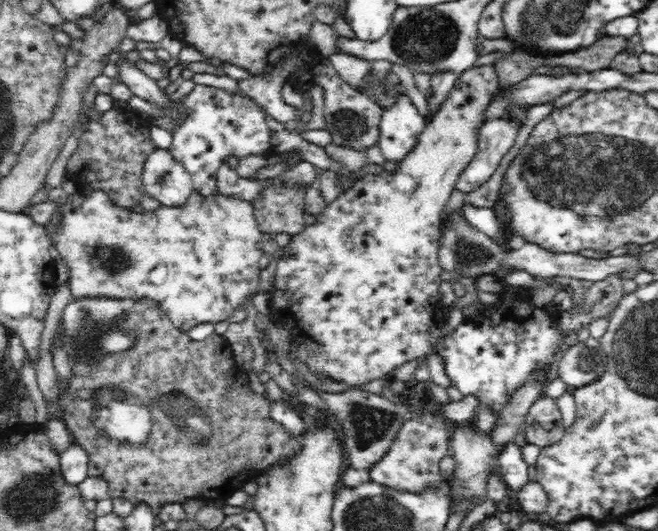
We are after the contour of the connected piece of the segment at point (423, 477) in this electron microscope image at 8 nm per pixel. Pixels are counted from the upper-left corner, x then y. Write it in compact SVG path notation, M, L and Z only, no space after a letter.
M420 408L418 414L412 420L404 422L397 433L398 438L391 442L387 453L365 473L366 478L383 487L393 488L399 492L410 492L412 495L420 495L430 488L442 487L444 480L440 476L438 464L440 458L448 456L450 444L446 420L434 412L428 412L426 408Z

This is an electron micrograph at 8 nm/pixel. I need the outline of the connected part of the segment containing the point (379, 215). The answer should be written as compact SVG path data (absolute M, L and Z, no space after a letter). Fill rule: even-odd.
M493 65L480 66L478 68L466 69L465 72L457 78L454 88L450 89L450 94L446 96L446 100L442 101L442 108L438 108L438 112L434 113L434 118L426 123L426 128L422 130L417 144L413 150L406 154L406 158L401 160L400 166L394 172L384 171L380 174L364 174L356 180L354 186L344 190L338 195L338 198L327 206L312 225L306 226L300 234L293 235L290 239L290 246L282 248L283 251L290 252L290 258L298 258L298 260L282 260L279 259L277 264L288 264L292 268L278 268L274 276L274 292L271 296L270 318L283 324L283 327L290 332L290 342L292 349L296 353L296 357L310 368L310 371L319 379L324 377L332 378L348 385L362 385L376 378L385 378L393 369L402 366L405 362L410 362L420 357L426 357L433 351L434 344L438 340L439 331L444 324L445 309L442 303L442 292L438 291L441 286L440 279L440 263L438 263L438 248L440 248L440 228L443 221L443 214L446 204L451 198L456 196L455 184L460 173L474 160L474 155L478 149L478 140L482 126L486 123L487 109L495 100L502 88L499 86L499 79ZM402 174L404 178L412 178L414 180L414 188L412 190L404 190L404 188L396 188L393 185L392 175Z

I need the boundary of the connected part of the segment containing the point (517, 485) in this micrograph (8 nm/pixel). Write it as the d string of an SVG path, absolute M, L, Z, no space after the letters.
M516 443L506 444L498 452L497 464L500 464L501 474L504 476L506 486L518 492L522 486L526 486L528 480L528 464L522 458L522 451Z

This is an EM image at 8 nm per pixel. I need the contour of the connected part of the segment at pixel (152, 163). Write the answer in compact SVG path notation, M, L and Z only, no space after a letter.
M155 149L143 164L141 181L145 194L163 206L183 206L194 192L190 173L169 150Z

